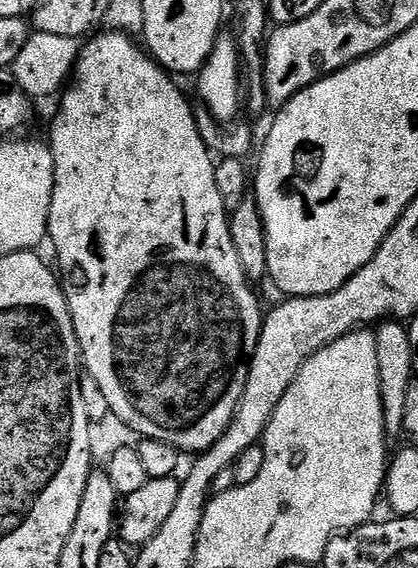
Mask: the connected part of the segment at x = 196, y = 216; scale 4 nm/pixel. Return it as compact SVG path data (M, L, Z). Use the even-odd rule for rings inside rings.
M125 35L106 36L87 43L77 56L71 82L60 96L61 108L49 131L47 146L53 155L53 196L47 239L50 244L53 242L53 251L57 254L59 282L69 306L77 344L81 346L84 370L102 389L110 412L117 415L134 436L163 441L182 453L200 453L211 449L211 445L215 445L215 441L227 433L227 425L231 425L231 417L235 417L239 397L243 397L243 385L247 385L249 358L255 353L255 345L259 341L263 310L253 292L256 290L239 265L235 245L231 245L229 217L223 205L223 197L219 197L219 189L215 186L215 159L203 137L199 137L194 107L189 105L184 93L173 84L174 76L160 66L152 55L140 46L137 48L133 44L136 42Z

